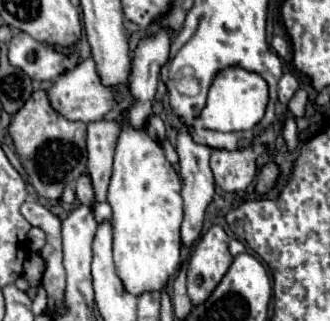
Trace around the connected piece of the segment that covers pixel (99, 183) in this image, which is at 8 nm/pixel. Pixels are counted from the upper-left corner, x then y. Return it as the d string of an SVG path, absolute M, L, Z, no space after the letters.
M101 119L101 121L95 121L89 125L87 171L93 181L97 201L107 199L107 185L111 179L111 165L113 165L115 143L117 143L119 131L121 131L119 119L113 119L113 121Z

